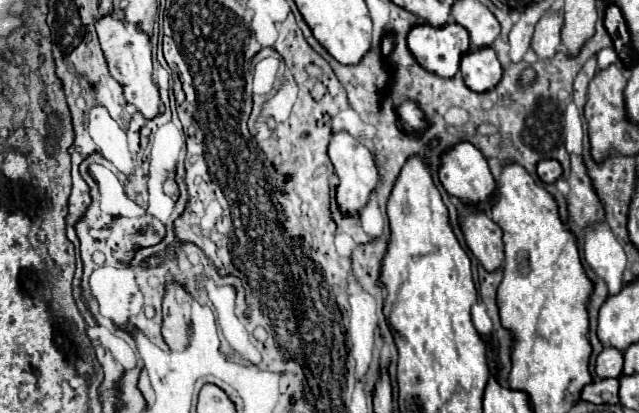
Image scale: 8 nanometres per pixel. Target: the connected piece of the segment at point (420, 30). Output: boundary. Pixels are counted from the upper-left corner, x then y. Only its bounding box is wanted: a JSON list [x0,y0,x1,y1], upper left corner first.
[406,23,470,79]

